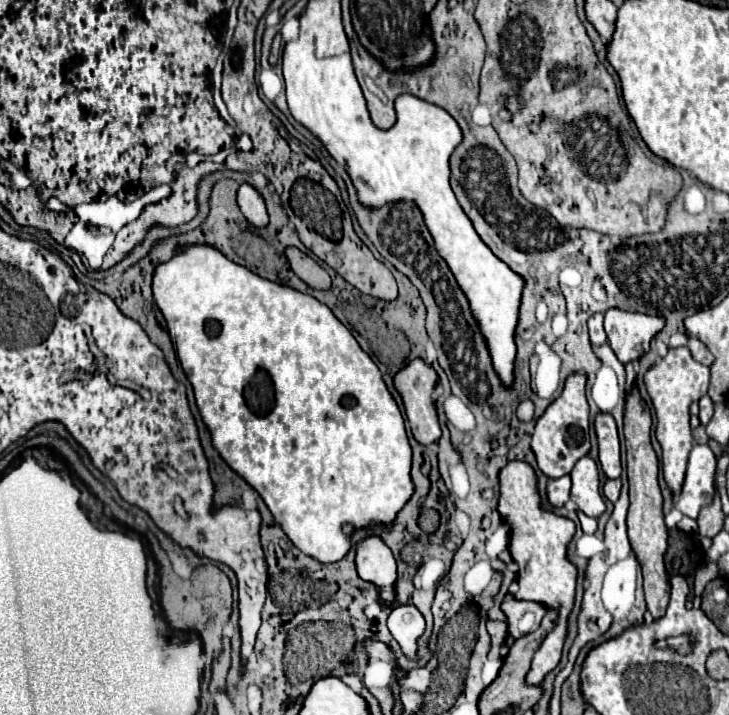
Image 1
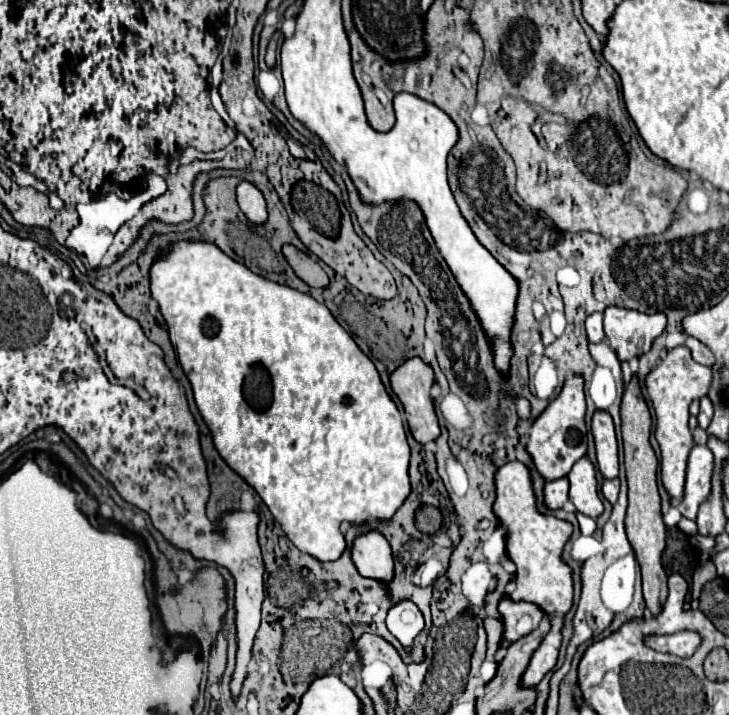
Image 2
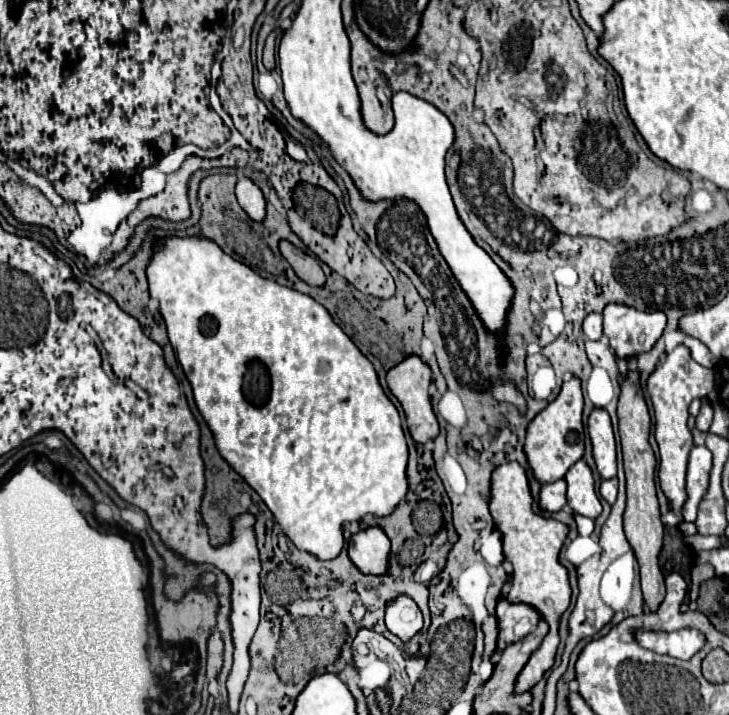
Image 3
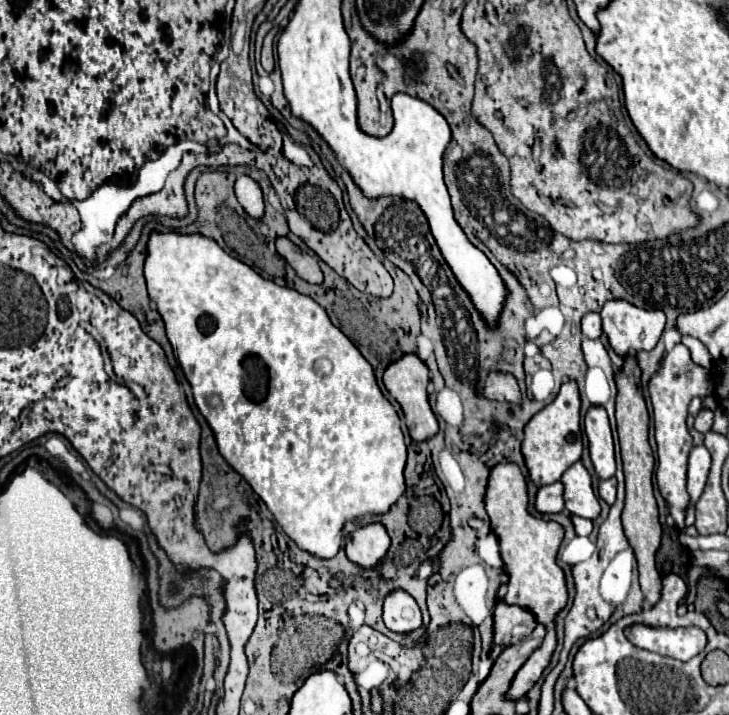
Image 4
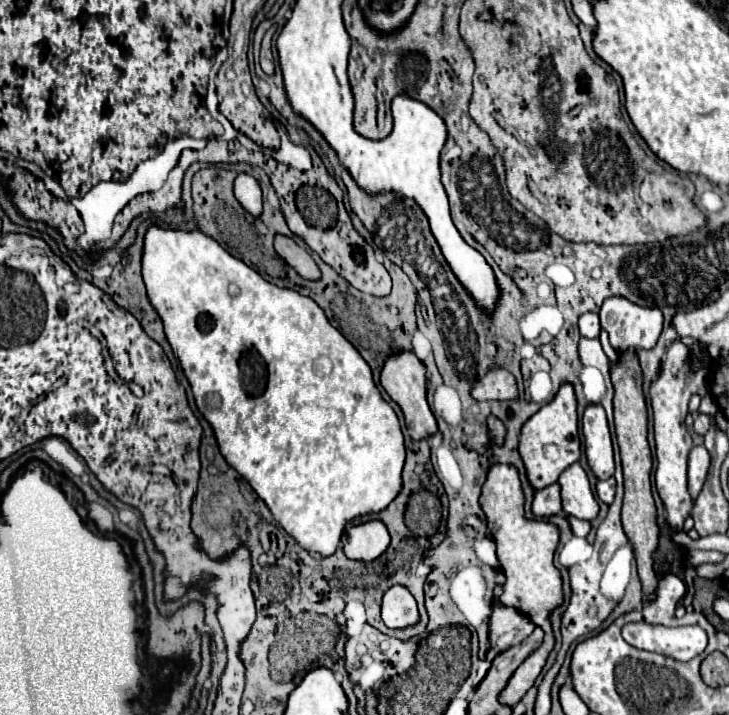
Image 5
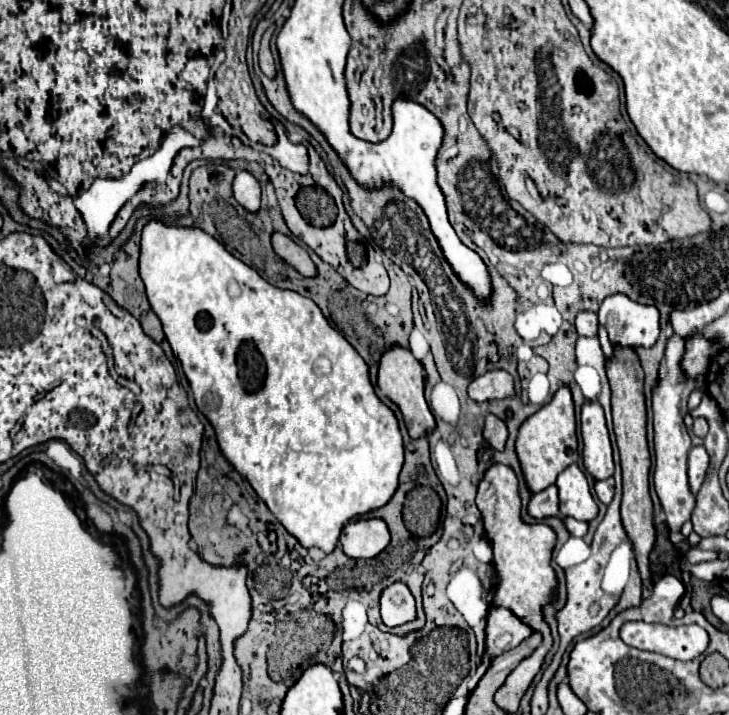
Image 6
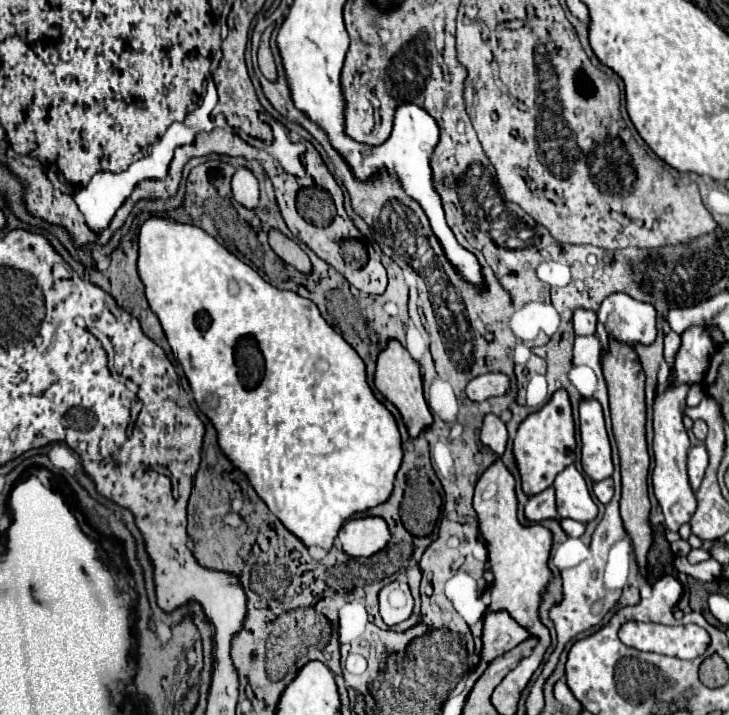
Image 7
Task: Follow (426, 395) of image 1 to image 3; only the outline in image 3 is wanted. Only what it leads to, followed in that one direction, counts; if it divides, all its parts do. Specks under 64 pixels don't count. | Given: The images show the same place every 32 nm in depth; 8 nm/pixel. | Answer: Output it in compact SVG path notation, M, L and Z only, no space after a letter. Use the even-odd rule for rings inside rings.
M410 356L406 358L404 362L400 362L398 366L394 366L388 374L386 374L386 380L388 380L388 388L392 390L392 394L400 400L400 404L404 406L404 412L406 412L406 422L408 422L408 430L412 434L412 438L420 444L428 442L430 438L436 438L440 434L438 430L438 420L436 420L436 414L432 410L432 402L428 406L428 388L430 388L430 382L432 382L432 370L428 368L428 364L424 364L418 356Z

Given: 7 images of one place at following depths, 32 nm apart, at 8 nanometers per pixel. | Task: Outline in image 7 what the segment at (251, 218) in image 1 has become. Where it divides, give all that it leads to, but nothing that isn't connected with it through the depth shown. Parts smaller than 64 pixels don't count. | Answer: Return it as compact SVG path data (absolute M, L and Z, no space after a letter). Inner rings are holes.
M238 168L234 178L232 178L232 192L234 198L244 206L254 210L258 206L258 198L260 198L260 188L258 188L258 180L254 178L254 174L246 168Z

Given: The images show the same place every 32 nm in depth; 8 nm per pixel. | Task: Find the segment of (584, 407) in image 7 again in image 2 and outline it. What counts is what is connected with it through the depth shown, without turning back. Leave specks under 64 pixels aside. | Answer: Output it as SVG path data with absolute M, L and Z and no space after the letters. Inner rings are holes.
M598 410L592 418L592 432L596 440L596 456L598 468L604 478L616 478L620 464L618 464L618 440L612 416L608 412Z

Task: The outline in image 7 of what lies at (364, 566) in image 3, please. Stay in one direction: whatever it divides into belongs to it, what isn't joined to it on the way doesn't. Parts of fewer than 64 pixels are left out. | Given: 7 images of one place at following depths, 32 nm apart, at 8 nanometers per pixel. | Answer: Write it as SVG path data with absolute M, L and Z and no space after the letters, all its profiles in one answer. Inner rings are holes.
M354 518L342 526L338 540L344 552L352 558L374 556L388 544L390 530L382 518Z

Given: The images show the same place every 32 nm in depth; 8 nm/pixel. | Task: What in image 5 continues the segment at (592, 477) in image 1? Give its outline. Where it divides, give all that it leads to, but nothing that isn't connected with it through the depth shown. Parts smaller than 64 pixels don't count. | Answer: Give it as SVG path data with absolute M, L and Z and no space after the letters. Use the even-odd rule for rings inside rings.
M578 462L562 472L558 484L562 486L562 506L568 516L582 520L594 520L598 516L600 506L592 494L590 478Z

